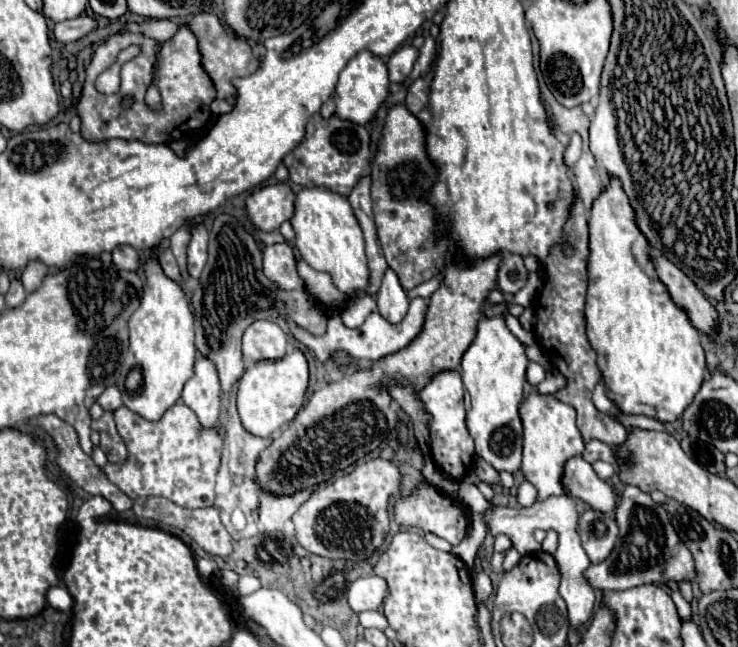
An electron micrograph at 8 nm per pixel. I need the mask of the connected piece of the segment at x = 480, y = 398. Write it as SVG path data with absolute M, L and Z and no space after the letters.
M504 315L480 319L476 339L464 353L460 365L464 389L472 399L472 409L466 415L466 427L476 443L476 455L488 461L496 471L512 475L520 469L522 461L522 423L518 407L524 399L522 387L526 381L526 365L528 357L524 345L510 333L504 323Z

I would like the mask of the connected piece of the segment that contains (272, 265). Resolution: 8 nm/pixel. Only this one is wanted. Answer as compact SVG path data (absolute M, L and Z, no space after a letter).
M288 243L270 245L264 251L264 275L278 285L278 289L300 289L302 281L296 271L294 251Z

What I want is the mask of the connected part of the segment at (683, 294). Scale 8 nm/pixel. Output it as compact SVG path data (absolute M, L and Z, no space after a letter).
M650 249L650 253L652 253L650 259L656 267L658 279L668 289L672 301L680 309L684 309L684 313L688 315L688 319L692 321L692 325L698 331L702 331L706 335L712 335L712 329L718 323L718 313L710 305L710 301L698 291L696 285L692 285L692 281L680 269L676 269L676 265L672 265L656 249Z

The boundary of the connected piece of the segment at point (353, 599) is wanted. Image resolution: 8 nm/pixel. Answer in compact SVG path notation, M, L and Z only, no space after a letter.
M372 575L372 577L362 577L354 581L346 591L346 599L354 613L362 613L362 611L380 609L386 597L386 591L388 591L386 579Z

